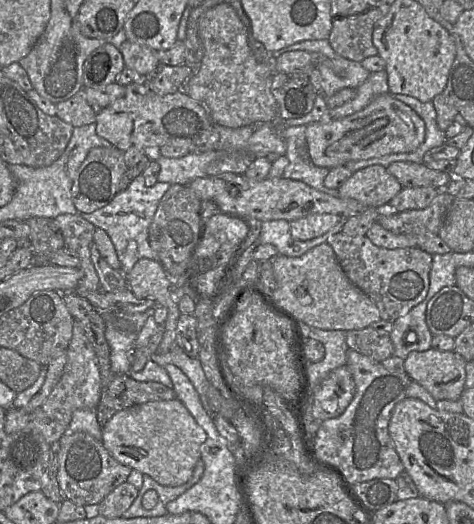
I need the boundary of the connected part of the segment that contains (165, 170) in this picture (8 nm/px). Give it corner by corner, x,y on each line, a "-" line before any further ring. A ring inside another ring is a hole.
159,150
151,151
148,156
160,165
159,182
189,185
193,180
207,176
208,165
225,155
225,151
210,150
189,153
180,158
160,155

